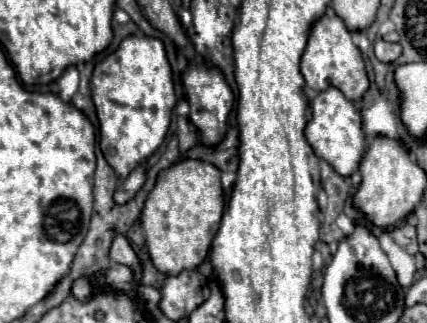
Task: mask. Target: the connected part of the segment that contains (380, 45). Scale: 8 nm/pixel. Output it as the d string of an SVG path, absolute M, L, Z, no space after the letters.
M376 39L374 53L382 63L394 63L400 57L402 47L400 47L400 43L388 43L384 39Z

